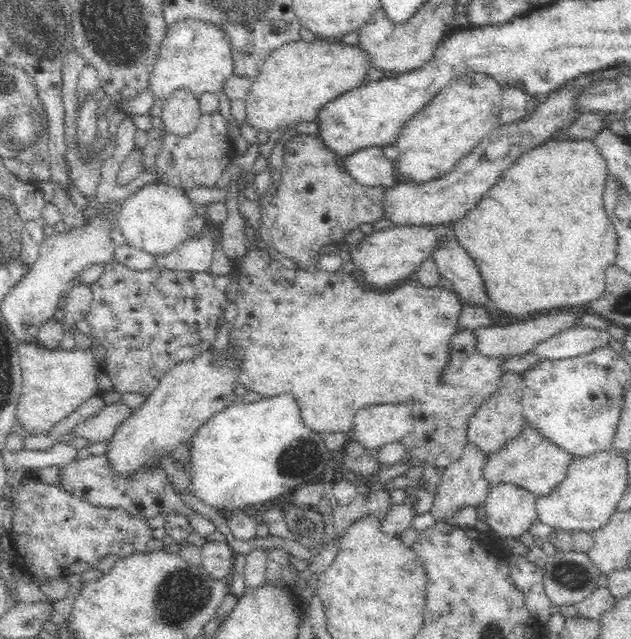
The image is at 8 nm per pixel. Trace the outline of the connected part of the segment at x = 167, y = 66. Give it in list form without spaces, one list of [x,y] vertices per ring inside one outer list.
[[[185,17],[181,20],[176,20],[173,24],[168,26],[167,36],[163,40],[161,51],[158,60],[155,62],[152,68],[151,80],[149,80],[149,87],[153,87],[155,90],[156,98],[167,98],[170,92],[187,86],[193,89],[193,92],[199,96],[202,92],[211,91],[218,96],[219,110],[223,112],[223,116],[227,120],[227,130],[229,129],[228,123],[233,118],[231,114],[231,98],[225,91],[225,81],[235,73],[236,65],[236,49],[225,27],[217,21],[211,21],[209,19],[203,19],[203,17]]]

